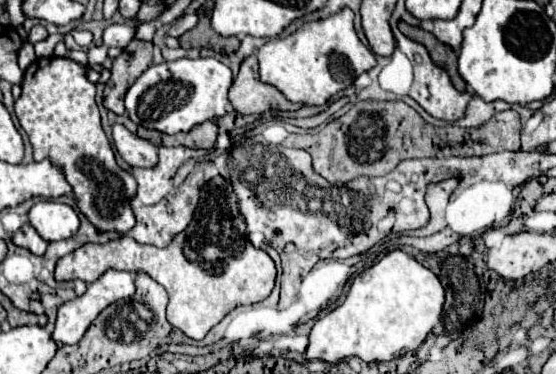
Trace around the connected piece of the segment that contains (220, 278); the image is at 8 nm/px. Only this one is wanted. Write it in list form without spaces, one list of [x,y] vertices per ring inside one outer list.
[[[219,176],[205,184],[193,222],[167,248],[137,244],[129,236],[107,244],[85,244],[57,262],[55,280],[67,282],[79,278],[91,284],[109,268],[145,272],[159,282],[169,294],[167,320],[193,340],[201,340],[233,308],[265,300],[275,286],[275,262],[247,240],[231,182]]]

